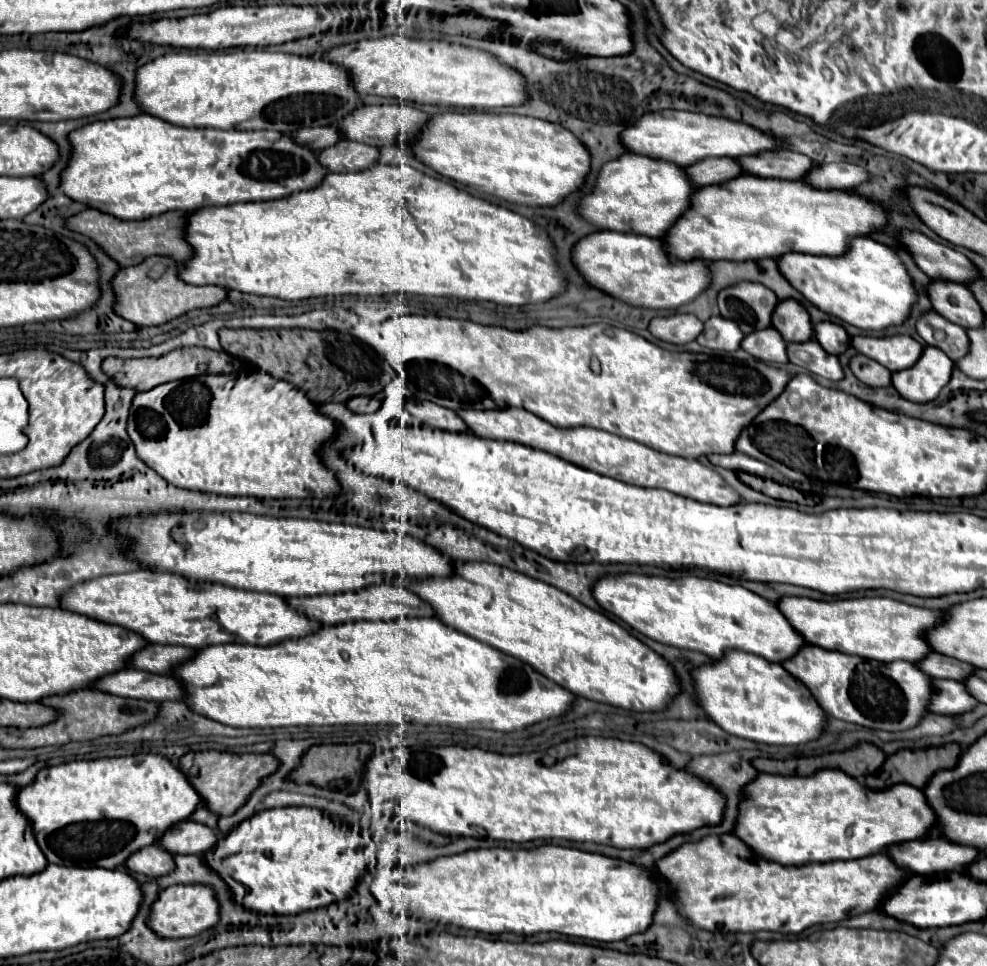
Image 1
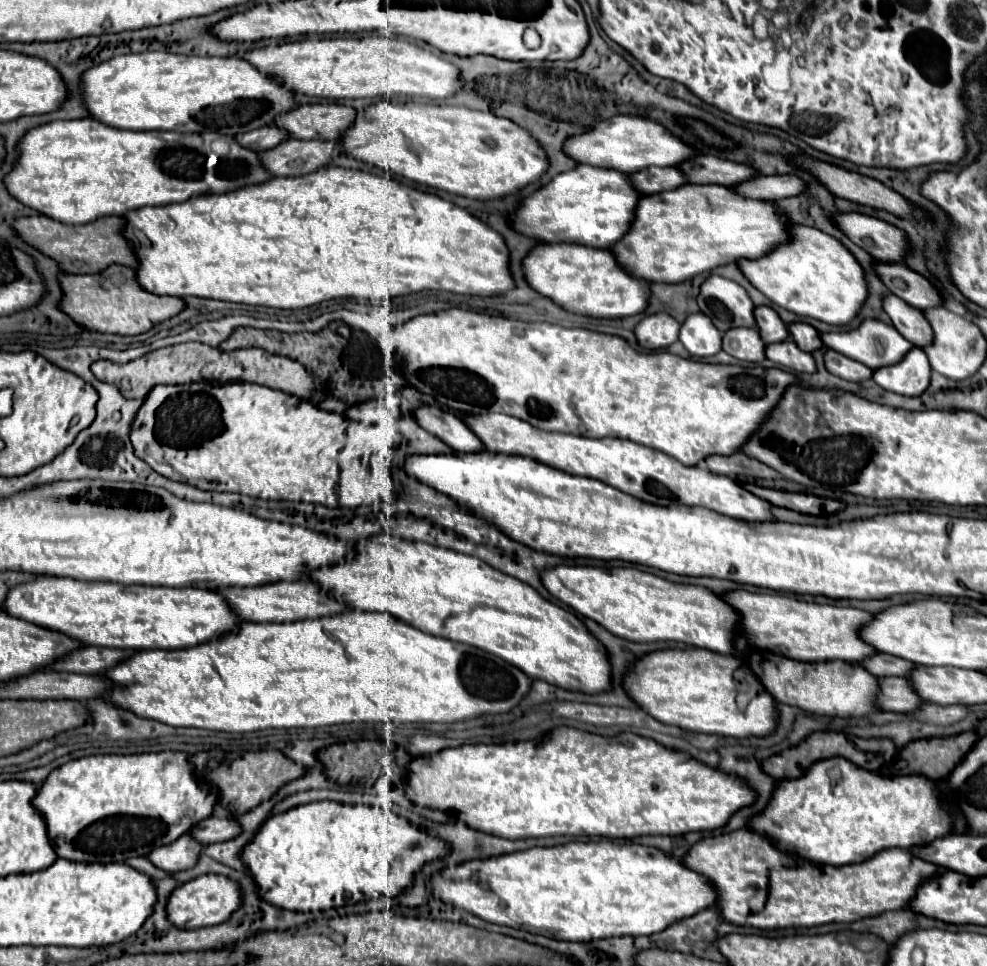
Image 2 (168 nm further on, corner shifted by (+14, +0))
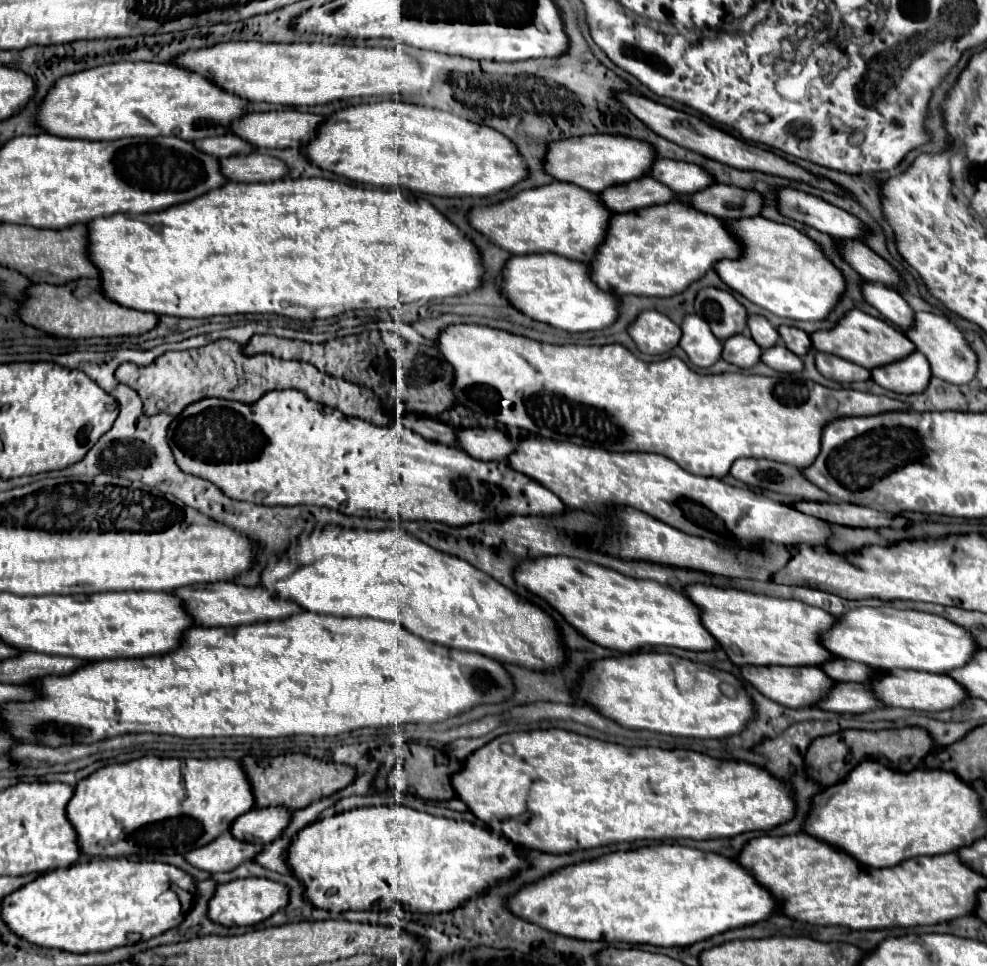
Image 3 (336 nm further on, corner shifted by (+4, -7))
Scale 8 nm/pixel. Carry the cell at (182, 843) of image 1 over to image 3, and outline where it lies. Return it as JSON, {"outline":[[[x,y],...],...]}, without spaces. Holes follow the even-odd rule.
{"outline":[[[254,808],[240,816],[232,824],[232,834],[240,840],[260,840],[260,844],[270,844],[286,830],[292,812],[288,808]]]}

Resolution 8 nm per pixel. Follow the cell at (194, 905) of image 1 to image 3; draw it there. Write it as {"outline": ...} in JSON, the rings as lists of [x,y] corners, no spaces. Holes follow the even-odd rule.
{"outline":[[[244,878],[220,884],[214,898],[208,904],[208,916],[222,926],[250,926],[270,918],[274,912],[286,908],[288,904],[288,886],[266,880],[266,878]]]}

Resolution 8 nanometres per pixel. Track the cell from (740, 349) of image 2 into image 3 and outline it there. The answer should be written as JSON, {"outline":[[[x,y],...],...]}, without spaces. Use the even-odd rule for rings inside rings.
{"outline":[[[736,334],[722,342],[722,358],[738,368],[754,366],[756,362],[760,362],[760,354],[762,350],[758,348],[758,344],[754,344],[754,340],[746,334]]]}

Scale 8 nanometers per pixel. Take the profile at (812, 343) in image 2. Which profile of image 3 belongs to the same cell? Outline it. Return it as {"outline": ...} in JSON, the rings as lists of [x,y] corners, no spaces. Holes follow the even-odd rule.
{"outline":[[[780,326],[778,328],[778,334],[784,342],[784,346],[794,352],[796,356],[804,356],[810,348],[812,348],[812,342],[810,342],[810,336],[800,330],[800,328],[790,328],[790,326]]]}

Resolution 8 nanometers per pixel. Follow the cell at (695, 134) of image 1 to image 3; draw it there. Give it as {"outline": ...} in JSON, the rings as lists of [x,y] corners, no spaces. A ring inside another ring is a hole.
{"outline":[[[578,136],[554,140],[548,144],[544,172],[558,182],[576,184],[588,192],[600,194],[612,184],[624,184],[626,180],[642,178],[644,172],[652,166],[652,160],[656,160],[656,154],[648,142],[626,136]]]}

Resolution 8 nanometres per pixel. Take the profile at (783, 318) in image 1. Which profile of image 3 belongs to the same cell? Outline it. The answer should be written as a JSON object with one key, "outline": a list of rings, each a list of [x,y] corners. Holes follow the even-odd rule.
{"outline":[[[750,314],[748,316],[748,332],[752,336],[752,340],[760,346],[760,348],[770,348],[778,342],[780,334],[778,330],[764,318],[758,314]]]}

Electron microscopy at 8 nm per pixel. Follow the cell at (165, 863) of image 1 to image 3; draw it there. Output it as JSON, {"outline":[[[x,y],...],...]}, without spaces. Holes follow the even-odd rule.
{"outline":[[[226,832],[224,836],[218,836],[218,840],[214,840],[212,844],[204,848],[196,848],[186,856],[192,866],[216,874],[216,872],[234,870],[244,862],[252,862],[262,852],[262,848],[264,848],[262,844],[242,842],[236,840],[230,832]]]}

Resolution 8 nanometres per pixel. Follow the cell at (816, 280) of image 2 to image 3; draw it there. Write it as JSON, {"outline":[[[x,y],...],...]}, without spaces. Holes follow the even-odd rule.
{"outline":[[[762,216],[728,220],[728,232],[742,246],[738,260],[720,260],[714,266],[714,272],[728,288],[780,318],[824,320],[836,306],[838,296],[844,292],[844,278],[808,236]]]}

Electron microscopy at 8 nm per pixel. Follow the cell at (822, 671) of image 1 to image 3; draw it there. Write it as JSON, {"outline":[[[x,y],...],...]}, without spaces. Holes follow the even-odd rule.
{"outline":[[[746,664],[746,666],[740,666],[740,672],[742,672],[742,678],[746,682],[750,682],[758,692],[762,692],[770,700],[774,700],[782,706],[790,706],[790,708],[804,708],[804,706],[816,704],[828,692],[828,688],[832,688],[832,684],[834,684],[816,666],[786,668],[786,666],[752,666],[752,664]]]}

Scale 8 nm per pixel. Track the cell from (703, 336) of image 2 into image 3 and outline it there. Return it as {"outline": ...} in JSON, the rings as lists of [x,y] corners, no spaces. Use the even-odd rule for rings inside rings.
{"outline":[[[686,314],[680,328],[682,338],[678,346],[688,354],[694,366],[706,368],[712,366],[716,360],[720,360],[722,342],[716,340],[716,336],[712,336],[706,320],[702,320],[696,314]]]}

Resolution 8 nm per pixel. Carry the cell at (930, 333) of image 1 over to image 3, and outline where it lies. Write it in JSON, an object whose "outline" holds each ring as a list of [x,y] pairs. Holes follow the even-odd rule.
{"outline":[[[862,280],[862,296],[864,300],[874,306],[886,320],[902,326],[902,330],[908,330],[912,324],[912,308],[906,304],[906,300],[890,286],[880,284],[880,282],[870,282]]]}

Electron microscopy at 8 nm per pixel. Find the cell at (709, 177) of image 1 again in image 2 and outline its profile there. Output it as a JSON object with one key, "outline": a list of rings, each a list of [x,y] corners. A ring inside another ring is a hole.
{"outline":[[[650,167],[650,169],[642,169],[638,173],[632,173],[634,185],[638,185],[638,189],[642,189],[644,195],[650,193],[662,193],[666,189],[676,189],[688,183],[686,173],[682,173],[682,169],[678,167]]]}

